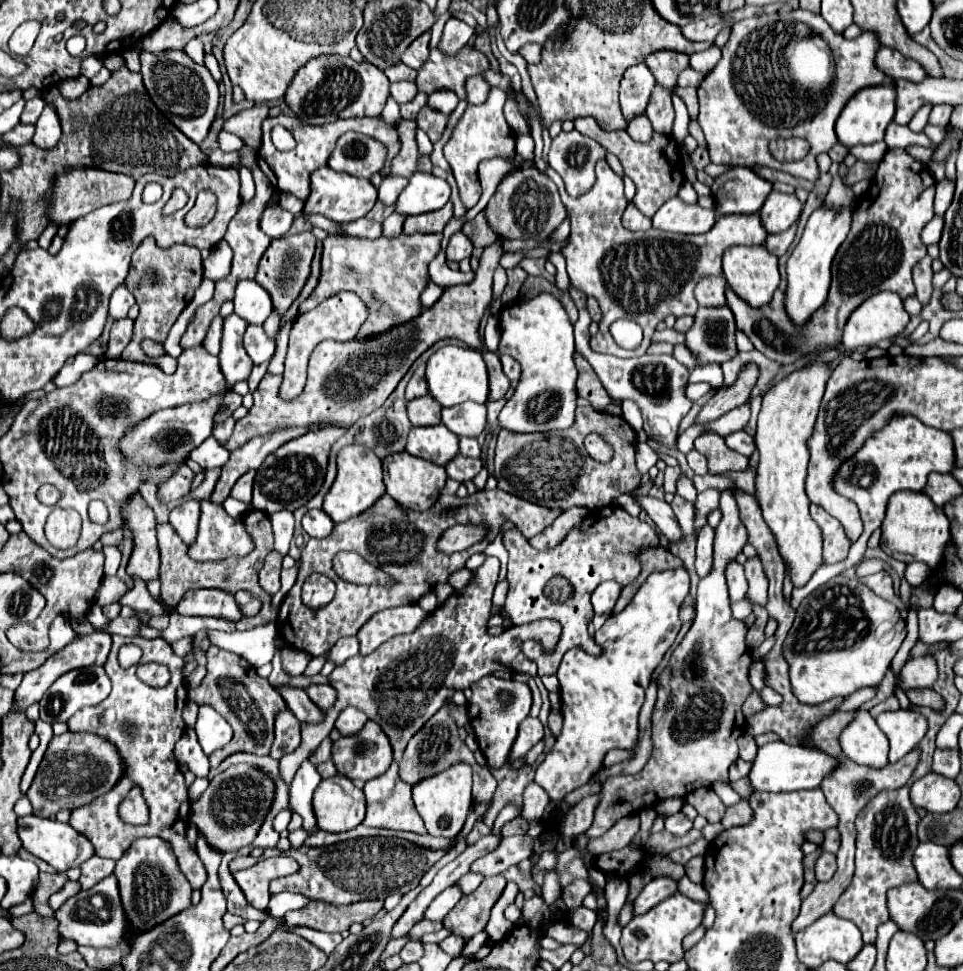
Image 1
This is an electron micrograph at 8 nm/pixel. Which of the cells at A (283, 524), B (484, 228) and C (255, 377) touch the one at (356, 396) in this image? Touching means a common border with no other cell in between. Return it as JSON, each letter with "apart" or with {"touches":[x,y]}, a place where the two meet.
{"A":"apart","B":{"touches":[491,243]},"C":{"touches":[259,383]}}

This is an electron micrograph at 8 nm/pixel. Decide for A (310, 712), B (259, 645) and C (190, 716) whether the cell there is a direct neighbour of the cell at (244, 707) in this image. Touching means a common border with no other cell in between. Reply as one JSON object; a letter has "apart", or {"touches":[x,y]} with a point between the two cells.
{"A":{"touches":[283,698]},"B":{"touches":[235,654]},"C":{"touches":[194,702]}}

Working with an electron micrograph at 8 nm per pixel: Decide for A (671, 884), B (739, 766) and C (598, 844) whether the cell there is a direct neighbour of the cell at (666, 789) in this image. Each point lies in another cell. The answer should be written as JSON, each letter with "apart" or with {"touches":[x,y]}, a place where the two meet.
{"A":"apart","B":{"touches":[729,767]},"C":{"touches":[613,825]}}

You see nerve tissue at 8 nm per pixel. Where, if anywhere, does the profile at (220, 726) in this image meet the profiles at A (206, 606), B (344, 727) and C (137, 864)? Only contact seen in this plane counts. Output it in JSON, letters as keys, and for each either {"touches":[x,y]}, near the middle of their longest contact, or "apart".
{"A":"apart","B":"apart","C":"apart"}

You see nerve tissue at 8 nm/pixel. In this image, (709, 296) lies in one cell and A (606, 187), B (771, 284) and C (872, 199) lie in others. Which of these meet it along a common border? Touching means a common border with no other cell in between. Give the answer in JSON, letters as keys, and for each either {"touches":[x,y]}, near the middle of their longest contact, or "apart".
{"A":{"touches":[698,284]},"B":{"touches":[725,281]},"C":{"touches":[725,296]}}

